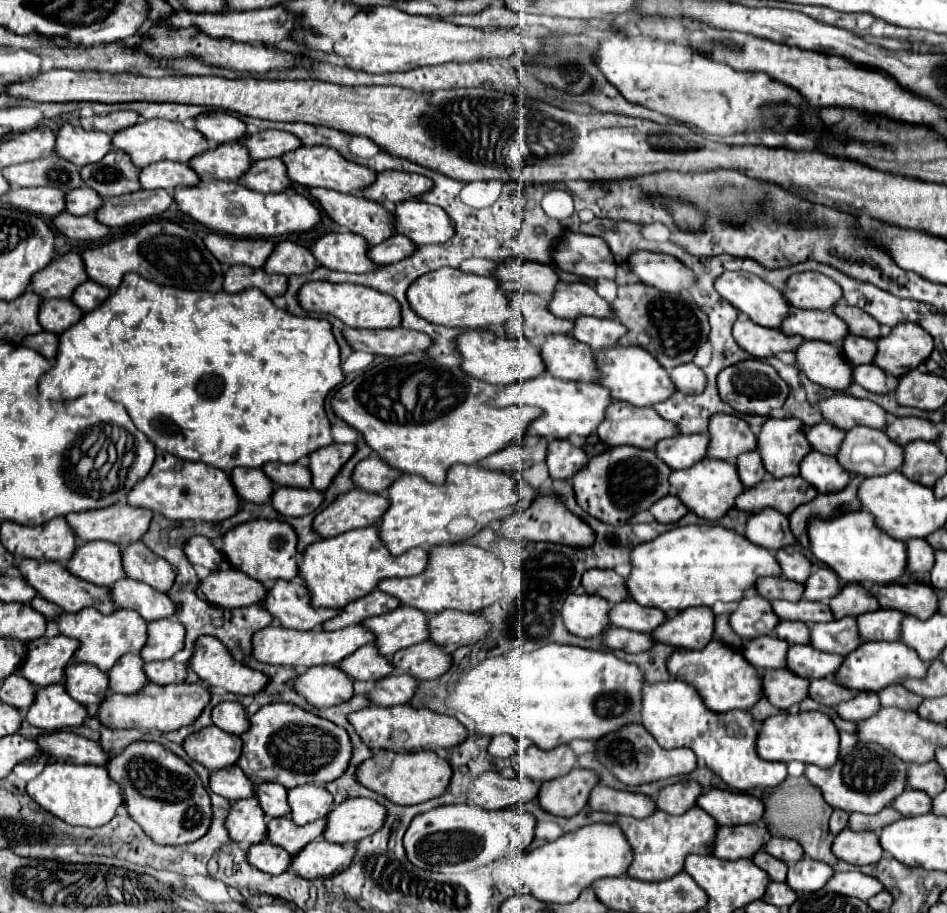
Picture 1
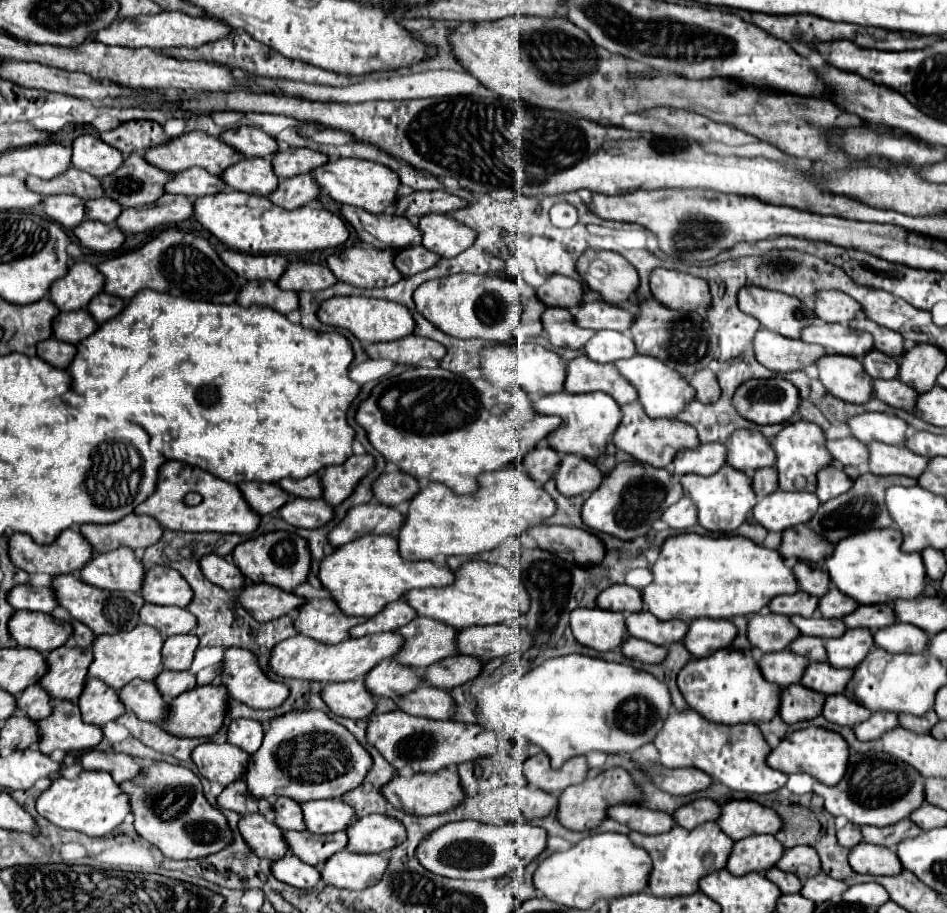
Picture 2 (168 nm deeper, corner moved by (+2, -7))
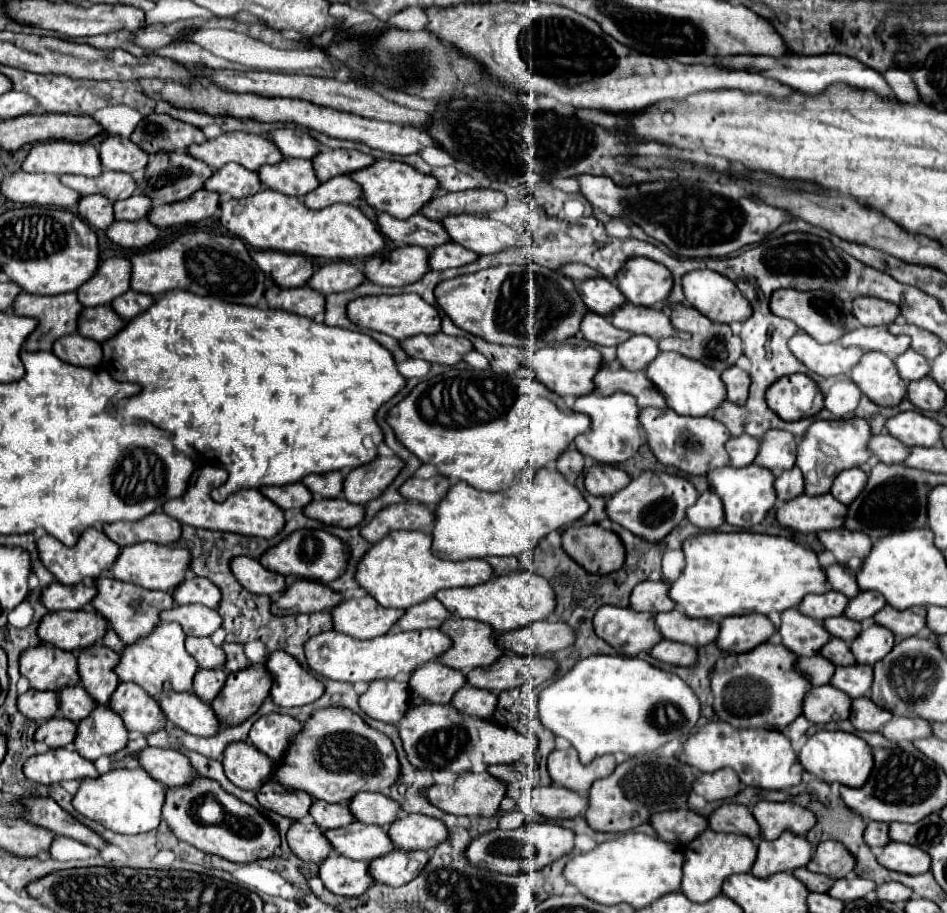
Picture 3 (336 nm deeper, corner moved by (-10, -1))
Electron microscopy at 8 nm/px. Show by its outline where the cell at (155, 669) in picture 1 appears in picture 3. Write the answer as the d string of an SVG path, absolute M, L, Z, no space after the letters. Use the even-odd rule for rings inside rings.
M199 669L197 675L193 677L193 693L209 703L225 683L227 673L223 669Z

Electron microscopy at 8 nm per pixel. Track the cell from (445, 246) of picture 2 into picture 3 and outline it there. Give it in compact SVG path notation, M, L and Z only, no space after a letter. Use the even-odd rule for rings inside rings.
M449 215L441 221L449 237L463 245L465 249L485 255L497 253L499 249L515 247L515 245L533 245L533 237L529 231L515 233L507 225L493 221L489 217L475 217L475 215Z

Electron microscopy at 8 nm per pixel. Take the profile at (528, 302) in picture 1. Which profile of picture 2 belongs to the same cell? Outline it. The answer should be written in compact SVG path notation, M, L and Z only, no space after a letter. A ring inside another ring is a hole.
M549 307L543 317L547 339L553 347L567 347L567 349L583 349L589 337L595 335L593 329L583 329L573 323L573 315L569 309Z

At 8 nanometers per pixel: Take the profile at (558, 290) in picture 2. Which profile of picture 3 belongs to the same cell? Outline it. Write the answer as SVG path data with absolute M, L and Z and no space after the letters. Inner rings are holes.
M603 277L585 279L577 289L587 309L599 315L609 315L613 313L613 309L617 309L617 305L625 303L625 297L621 297L621 291Z

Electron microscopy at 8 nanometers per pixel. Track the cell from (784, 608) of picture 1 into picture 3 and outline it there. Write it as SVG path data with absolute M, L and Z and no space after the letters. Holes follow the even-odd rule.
M843 615L839 617L829 617L823 621L823 627L833 635L833 637L841 637L843 641L851 643L853 637L857 637L861 633L861 623L853 621L853 619L847 619Z

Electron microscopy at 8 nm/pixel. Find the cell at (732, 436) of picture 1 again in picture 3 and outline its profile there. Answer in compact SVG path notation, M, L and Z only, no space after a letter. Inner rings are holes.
M771 429L759 441L759 453L755 457L755 465L769 469L771 473L781 473L781 469L789 469L795 465L797 439L779 429Z

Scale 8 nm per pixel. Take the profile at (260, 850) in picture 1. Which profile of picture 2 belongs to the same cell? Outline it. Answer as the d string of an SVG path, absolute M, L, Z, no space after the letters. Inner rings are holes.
M291 853L279 861L273 861L271 871L279 881L293 885L297 889L309 889L309 887L315 887L317 883L321 883L319 869L313 865L301 863L301 859L297 859Z

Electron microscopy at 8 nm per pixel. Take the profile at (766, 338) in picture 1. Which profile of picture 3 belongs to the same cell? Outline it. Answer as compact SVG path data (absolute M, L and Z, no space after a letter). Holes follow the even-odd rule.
M797 331L787 345L797 361L801 361L811 373L823 377L849 373L849 369L857 363L857 357L861 357L863 353L863 349L841 347L839 343L821 345L801 331Z

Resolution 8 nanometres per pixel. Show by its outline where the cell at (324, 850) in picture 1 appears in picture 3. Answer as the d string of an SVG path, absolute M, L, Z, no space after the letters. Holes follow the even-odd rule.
M393 849L385 857L375 857L373 861L369 861L369 875L377 883L405 885L423 869L425 857L427 857L425 851Z

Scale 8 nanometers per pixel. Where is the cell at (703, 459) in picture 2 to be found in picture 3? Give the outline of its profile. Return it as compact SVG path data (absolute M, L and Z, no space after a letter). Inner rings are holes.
M741 435L741 437L731 437L727 441L727 455L729 455L729 465L733 467L745 467L753 463L753 457L757 455L757 445L759 441L749 437L749 435Z

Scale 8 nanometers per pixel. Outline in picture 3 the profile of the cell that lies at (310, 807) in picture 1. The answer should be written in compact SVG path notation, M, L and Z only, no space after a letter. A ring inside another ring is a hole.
M357 793L353 799L345 801L345 807L349 809L349 813L353 813L355 821L383 827L393 823L397 813L401 811L399 805L383 793Z

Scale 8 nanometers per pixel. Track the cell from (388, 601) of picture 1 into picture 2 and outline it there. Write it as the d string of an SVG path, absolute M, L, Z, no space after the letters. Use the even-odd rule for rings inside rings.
M399 599L395 603L389 603L381 613L367 619L365 623L351 629L351 637L365 637L371 633L383 633L383 631L397 631L405 623L417 617L417 611L405 601Z

